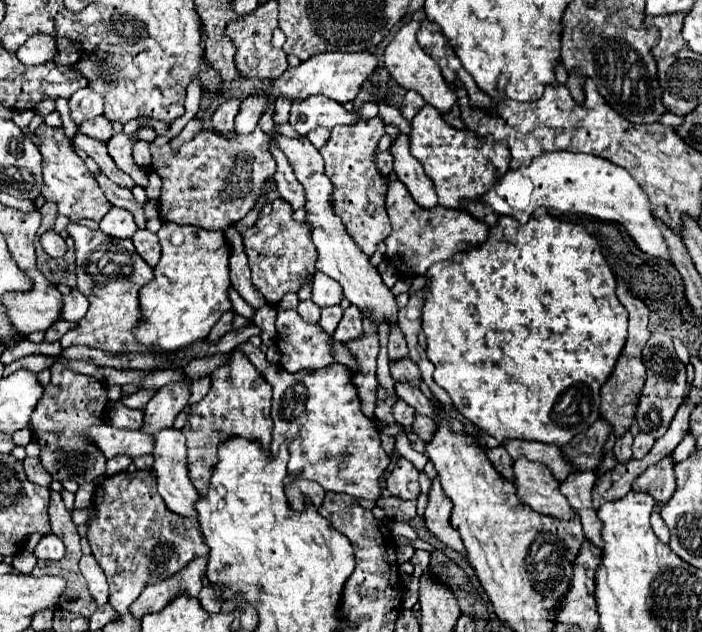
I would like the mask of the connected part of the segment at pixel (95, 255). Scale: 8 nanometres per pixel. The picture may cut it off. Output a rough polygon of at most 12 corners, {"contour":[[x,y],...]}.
{"contour":[[69,223],[89,311],[61,337],[145,352],[131,329],[153,279],[131,239]]}

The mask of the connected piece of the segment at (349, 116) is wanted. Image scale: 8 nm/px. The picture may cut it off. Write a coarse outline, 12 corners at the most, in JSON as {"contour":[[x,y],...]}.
{"contour":[[315,95],[291,107],[289,123],[299,135],[317,125],[355,125],[377,117],[375,101],[347,111]]}

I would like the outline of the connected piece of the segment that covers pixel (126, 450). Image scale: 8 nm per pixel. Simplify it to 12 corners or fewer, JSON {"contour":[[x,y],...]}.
{"contour":[[113,425],[89,429],[105,457],[153,453],[149,433],[125,433]]}

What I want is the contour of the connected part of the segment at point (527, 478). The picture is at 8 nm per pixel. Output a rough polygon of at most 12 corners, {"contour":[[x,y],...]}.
{"contour":[[513,463],[517,497],[533,511],[573,517],[543,463]]}

